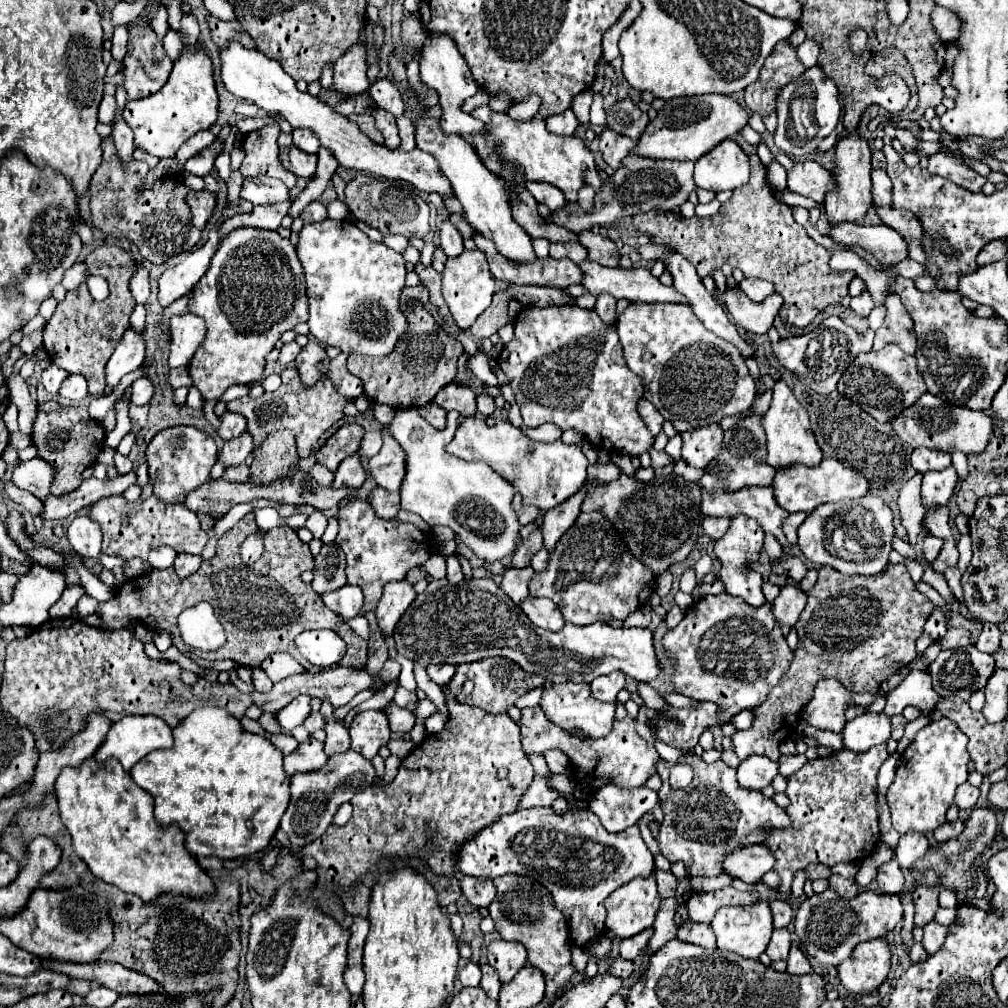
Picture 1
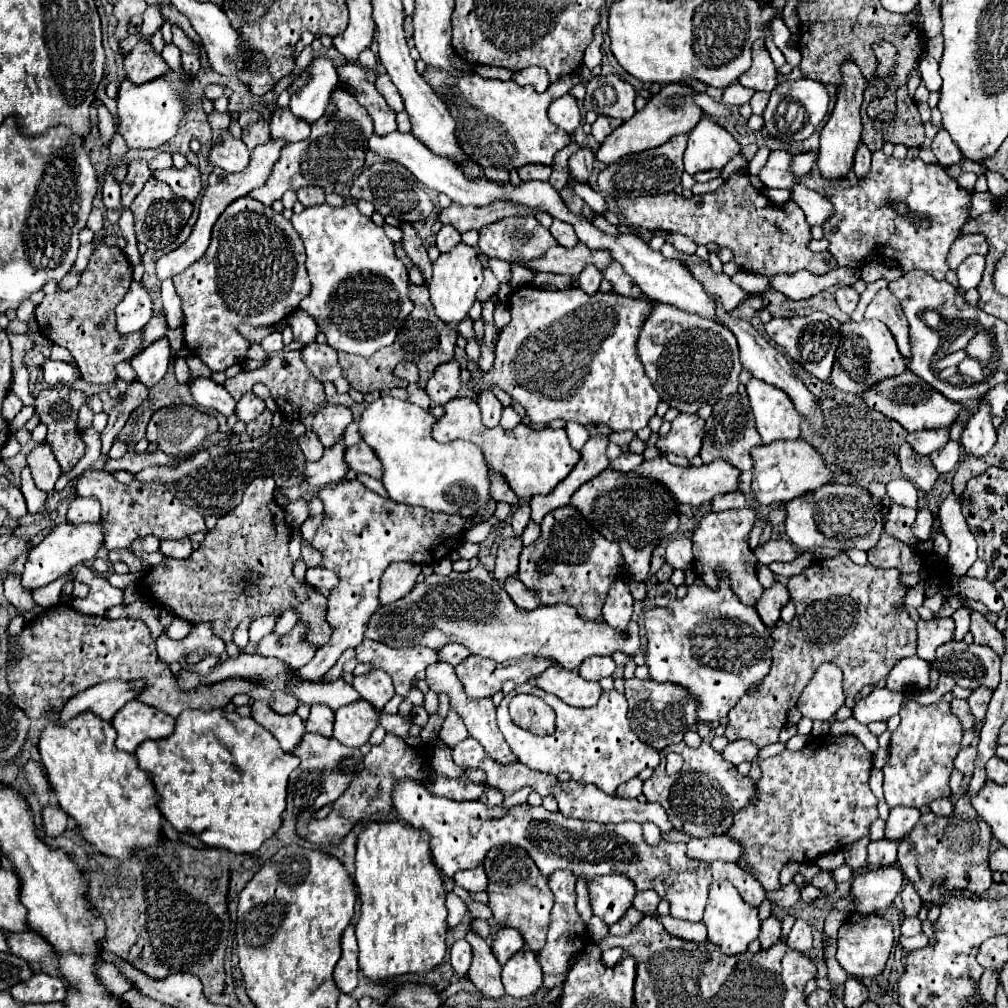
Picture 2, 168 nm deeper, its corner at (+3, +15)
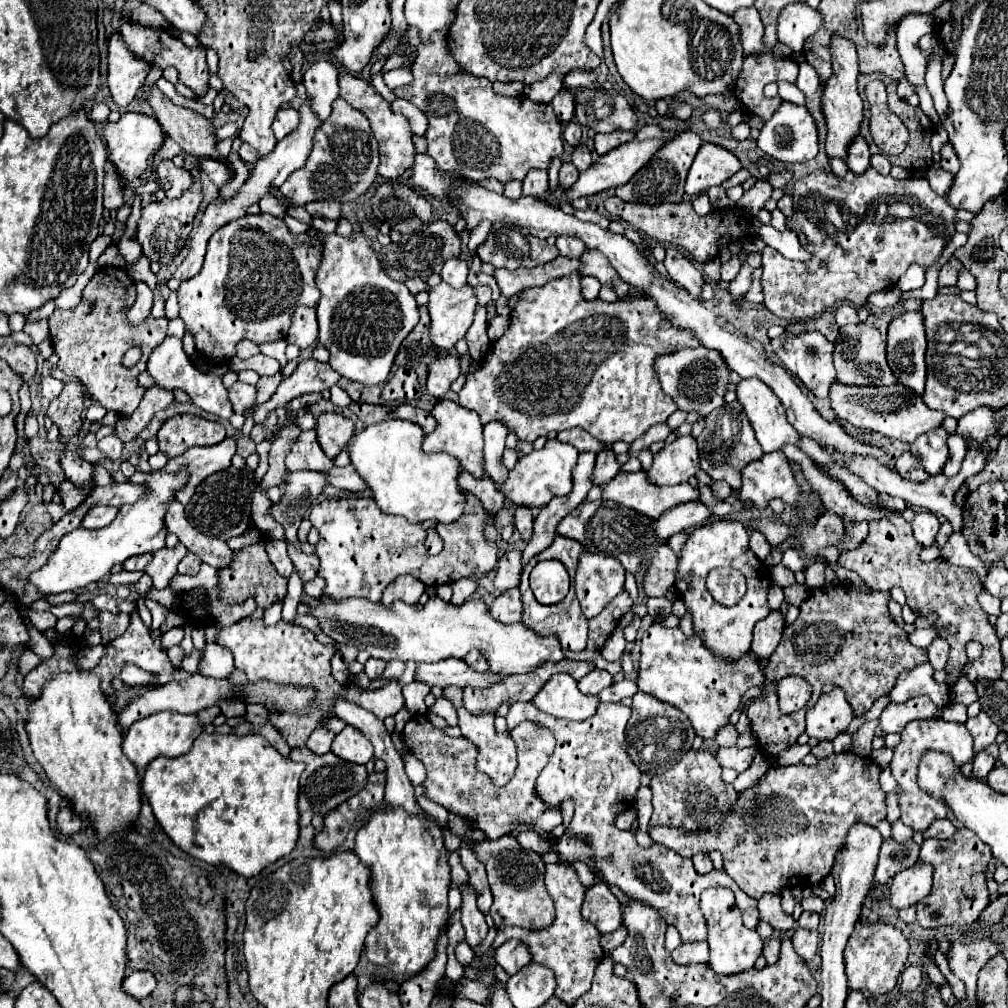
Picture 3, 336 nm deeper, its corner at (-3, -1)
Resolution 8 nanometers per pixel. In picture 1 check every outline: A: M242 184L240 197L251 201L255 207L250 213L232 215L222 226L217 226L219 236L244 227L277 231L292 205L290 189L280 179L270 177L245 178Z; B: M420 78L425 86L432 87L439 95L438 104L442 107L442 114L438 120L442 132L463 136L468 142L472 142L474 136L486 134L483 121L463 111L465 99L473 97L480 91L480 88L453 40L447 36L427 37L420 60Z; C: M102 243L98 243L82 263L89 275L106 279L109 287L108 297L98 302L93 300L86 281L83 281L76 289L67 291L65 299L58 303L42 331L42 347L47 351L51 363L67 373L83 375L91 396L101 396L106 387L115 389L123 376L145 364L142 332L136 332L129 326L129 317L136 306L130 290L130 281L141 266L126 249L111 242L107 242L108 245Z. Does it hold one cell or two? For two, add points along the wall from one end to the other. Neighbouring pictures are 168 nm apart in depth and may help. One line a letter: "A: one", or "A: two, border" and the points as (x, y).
A: two, border (290, 201), (272, 203), (254, 205)
B: one
C: two, border (130, 328), (122, 335), (104, 366), (106, 386)

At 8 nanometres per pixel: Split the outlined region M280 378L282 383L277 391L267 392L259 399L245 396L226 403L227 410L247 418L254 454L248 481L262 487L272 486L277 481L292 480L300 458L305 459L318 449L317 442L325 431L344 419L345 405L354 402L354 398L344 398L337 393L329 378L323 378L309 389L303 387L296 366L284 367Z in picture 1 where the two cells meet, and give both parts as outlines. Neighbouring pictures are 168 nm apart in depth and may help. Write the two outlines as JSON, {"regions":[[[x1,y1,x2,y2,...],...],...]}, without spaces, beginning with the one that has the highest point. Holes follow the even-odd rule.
{"regions":[[[284,367,280,375,281,385,277,391,267,392,262,397,250,399,249,396,235,399,226,403,227,410,243,415,247,418,248,433,251,434,253,444,252,453,257,454,271,432,288,429,293,431,296,439,297,452,300,458,305,459,318,449,317,442,329,427,344,419,345,405,354,402,354,398,344,398,337,393,333,382,329,378,316,383,307,389,301,384,299,372,295,367]],[[282,429,271,432,257,454,254,454,248,481,267,487,276,484,277,481,292,480,293,473,298,469,299,460,293,431]]]}

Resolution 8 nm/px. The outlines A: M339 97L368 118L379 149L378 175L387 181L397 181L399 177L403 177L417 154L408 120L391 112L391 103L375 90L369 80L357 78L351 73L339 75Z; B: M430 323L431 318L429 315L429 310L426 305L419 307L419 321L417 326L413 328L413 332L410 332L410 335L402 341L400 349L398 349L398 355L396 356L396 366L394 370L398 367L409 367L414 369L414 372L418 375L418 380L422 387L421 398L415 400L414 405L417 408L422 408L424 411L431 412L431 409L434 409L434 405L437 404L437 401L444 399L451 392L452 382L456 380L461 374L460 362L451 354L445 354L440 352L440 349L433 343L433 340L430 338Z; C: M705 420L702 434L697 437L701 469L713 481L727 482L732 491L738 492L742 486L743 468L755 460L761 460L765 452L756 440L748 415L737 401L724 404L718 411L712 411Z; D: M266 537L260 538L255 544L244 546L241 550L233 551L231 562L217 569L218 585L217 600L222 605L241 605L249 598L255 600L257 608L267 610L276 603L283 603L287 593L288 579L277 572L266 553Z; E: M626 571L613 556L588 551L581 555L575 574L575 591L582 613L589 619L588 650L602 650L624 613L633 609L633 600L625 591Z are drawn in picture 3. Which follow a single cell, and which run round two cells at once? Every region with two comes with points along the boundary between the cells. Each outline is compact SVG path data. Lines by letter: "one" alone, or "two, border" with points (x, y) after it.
A: one
B: two, border (442, 354), (428, 367), (424, 387), (427, 393), (436, 401)
C: one
D: one
E: two, border (624, 590), (607, 604), (589, 619)

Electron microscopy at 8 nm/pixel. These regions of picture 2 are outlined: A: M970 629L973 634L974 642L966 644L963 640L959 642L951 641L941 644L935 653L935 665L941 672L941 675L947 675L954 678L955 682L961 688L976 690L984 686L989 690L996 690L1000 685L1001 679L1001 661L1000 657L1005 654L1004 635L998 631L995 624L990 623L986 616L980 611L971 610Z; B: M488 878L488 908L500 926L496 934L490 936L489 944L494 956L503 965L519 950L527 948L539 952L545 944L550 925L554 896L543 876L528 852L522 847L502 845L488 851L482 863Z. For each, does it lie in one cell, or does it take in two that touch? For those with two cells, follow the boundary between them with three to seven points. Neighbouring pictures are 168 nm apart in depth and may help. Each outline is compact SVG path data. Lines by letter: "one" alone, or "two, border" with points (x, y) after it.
A: two, border (973, 643), (980, 643), (991, 647), (999, 657)
B: two, border (500, 927), (502, 925), (514, 927), (522, 936), (526, 947)

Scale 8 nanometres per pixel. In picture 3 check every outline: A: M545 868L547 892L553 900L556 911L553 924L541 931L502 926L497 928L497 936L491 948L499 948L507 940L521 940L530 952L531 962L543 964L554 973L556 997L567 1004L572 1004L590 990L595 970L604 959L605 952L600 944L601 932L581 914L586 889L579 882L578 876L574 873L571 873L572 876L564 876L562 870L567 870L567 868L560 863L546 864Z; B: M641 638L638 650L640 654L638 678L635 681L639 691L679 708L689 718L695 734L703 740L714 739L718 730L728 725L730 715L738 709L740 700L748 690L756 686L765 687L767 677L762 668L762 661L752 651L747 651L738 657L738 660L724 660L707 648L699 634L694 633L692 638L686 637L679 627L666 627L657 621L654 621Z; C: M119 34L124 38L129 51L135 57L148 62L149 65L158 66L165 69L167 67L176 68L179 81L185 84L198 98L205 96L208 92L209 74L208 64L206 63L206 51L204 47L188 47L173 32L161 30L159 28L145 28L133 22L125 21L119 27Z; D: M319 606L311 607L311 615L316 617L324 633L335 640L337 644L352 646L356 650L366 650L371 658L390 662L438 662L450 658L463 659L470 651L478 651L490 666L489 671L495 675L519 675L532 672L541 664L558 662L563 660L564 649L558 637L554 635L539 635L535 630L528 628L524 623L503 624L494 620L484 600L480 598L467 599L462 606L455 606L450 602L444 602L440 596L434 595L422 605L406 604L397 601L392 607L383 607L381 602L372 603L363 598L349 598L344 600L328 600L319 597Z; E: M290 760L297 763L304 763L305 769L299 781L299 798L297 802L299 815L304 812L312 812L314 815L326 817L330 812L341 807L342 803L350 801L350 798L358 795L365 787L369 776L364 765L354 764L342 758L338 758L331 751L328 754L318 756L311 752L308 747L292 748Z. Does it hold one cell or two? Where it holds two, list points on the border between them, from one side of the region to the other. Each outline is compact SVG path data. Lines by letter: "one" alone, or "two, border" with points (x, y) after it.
A: one
B: one
C: one
D: one
E: one

